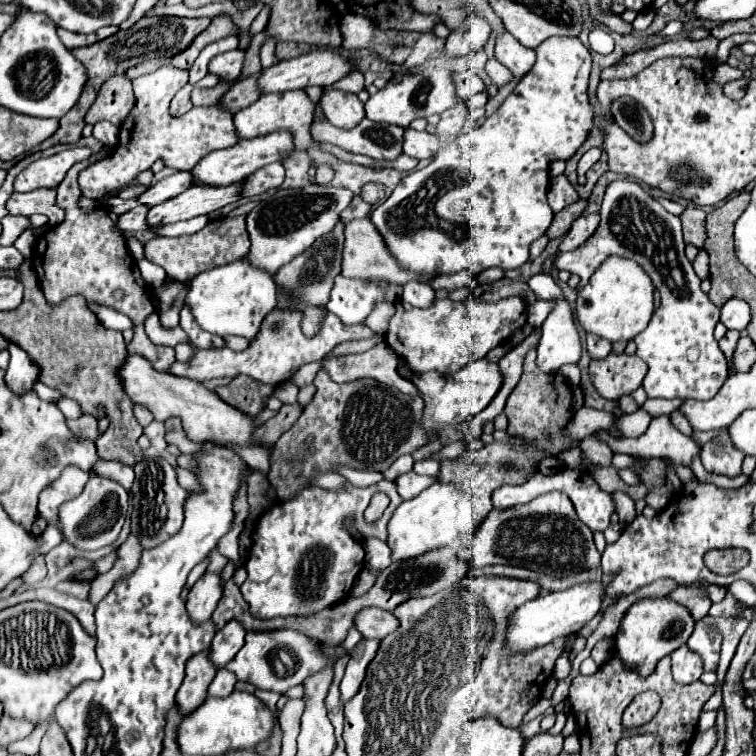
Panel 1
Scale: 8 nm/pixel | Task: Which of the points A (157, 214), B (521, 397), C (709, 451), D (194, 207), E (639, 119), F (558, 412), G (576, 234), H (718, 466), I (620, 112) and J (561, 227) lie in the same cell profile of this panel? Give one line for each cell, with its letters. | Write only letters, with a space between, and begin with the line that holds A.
A D
B F
C H
E I
G
J

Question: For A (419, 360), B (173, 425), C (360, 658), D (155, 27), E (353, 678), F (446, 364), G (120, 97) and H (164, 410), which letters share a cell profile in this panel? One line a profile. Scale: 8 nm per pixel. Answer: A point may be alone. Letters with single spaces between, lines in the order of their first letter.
A F
B
C E
D
G
H

